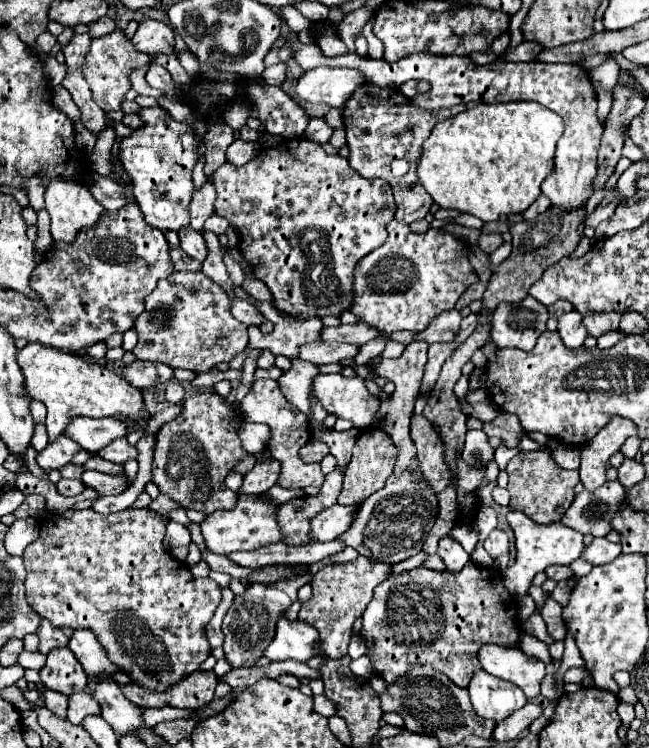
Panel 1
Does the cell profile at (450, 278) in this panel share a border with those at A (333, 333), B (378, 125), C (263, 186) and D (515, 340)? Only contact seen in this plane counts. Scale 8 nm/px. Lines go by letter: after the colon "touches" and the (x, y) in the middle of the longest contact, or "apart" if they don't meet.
A: touches (372, 325)
B: touches (401, 220)
C: touches (365, 256)
D: apart

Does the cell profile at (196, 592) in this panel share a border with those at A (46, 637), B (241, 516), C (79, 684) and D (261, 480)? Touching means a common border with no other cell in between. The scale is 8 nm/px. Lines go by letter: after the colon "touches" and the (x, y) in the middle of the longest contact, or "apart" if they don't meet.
A: touches (51, 624)
B: apart
C: apart
D: apart

